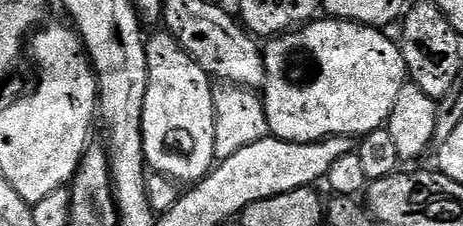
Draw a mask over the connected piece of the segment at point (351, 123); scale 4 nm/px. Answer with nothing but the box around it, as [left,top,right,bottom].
[261,18,409,144]

